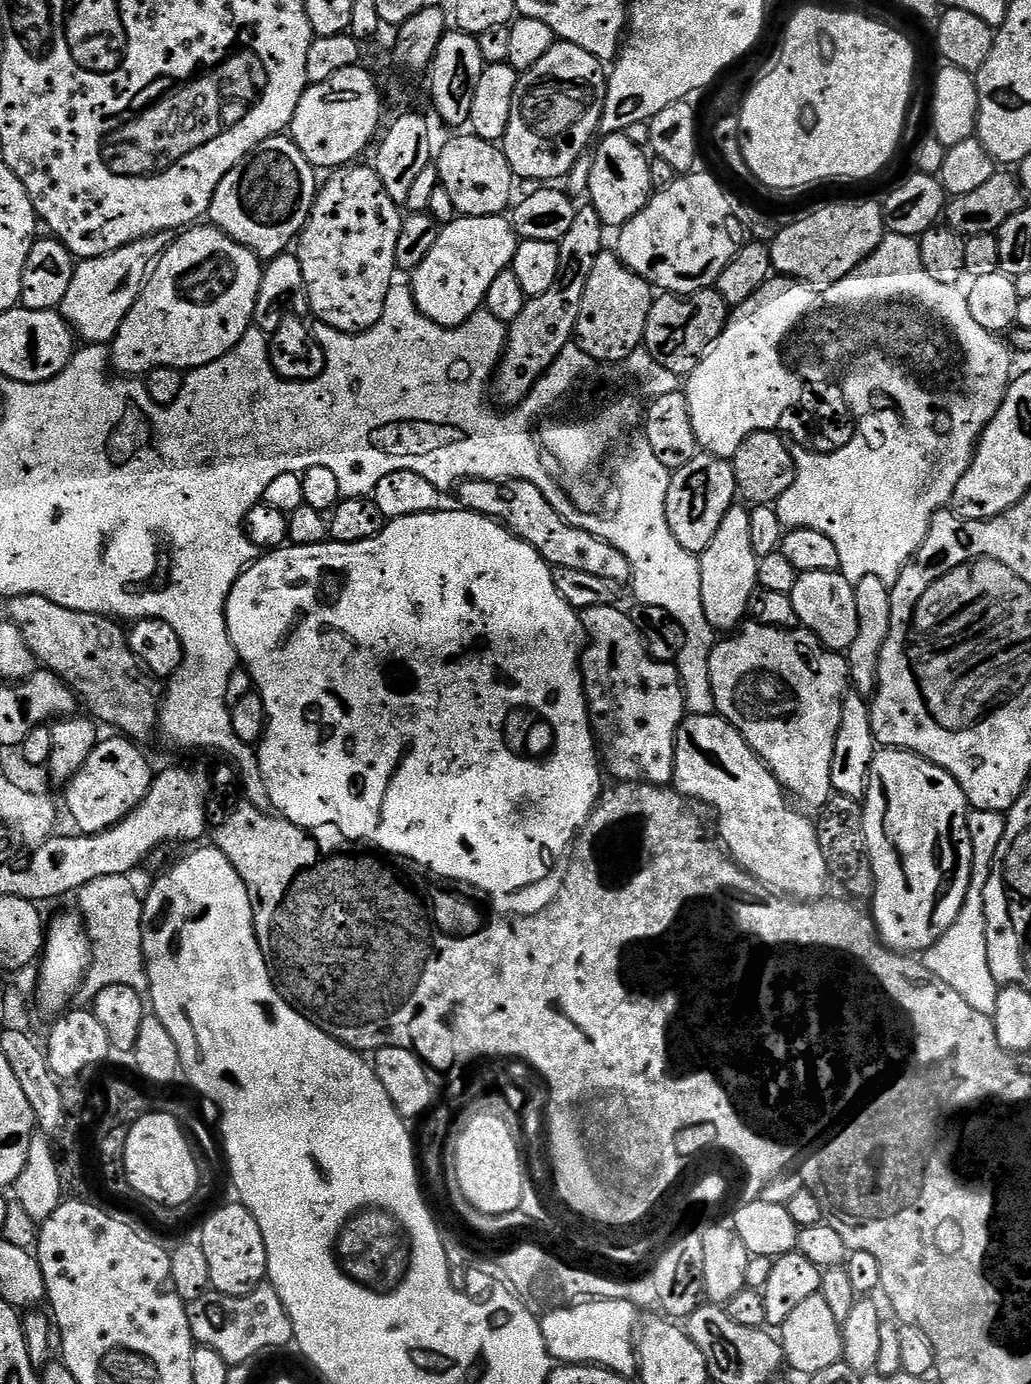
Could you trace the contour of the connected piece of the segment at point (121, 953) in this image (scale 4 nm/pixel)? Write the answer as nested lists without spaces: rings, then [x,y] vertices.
[[[107,876],[101,880],[90,882],[78,892],[78,898],[80,898],[80,908],[78,907],[78,912],[84,921],[84,927],[87,931],[88,939],[92,941],[92,966],[88,969],[88,974],[86,977],[86,988],[87,991],[90,990],[89,993],[98,993],[106,986],[112,986],[114,984],[125,984],[131,988],[139,988],[141,990],[148,988],[148,969],[144,959],[144,939],[142,938],[142,926],[144,925],[144,905],[142,903],[141,893],[136,893],[136,888],[130,881],[131,879],[129,879],[128,876]]]

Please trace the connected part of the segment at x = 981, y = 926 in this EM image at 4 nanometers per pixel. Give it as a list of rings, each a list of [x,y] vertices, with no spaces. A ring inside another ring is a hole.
[[[964,904],[950,930],[932,943],[931,948],[923,953],[922,962],[936,976],[954,986],[974,1010],[995,1013],[998,999],[998,982],[990,970],[988,957],[988,939],[986,938],[986,906],[984,904]]]

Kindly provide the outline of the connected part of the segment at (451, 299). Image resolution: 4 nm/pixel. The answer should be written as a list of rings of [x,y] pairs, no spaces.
[[[507,215],[461,216],[441,227],[434,248],[411,273],[416,308],[443,328],[461,328],[485,307],[488,291],[498,274],[509,271],[518,237]]]

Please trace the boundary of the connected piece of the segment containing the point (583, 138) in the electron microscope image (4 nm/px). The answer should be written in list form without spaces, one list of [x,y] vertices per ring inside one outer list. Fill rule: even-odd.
[[[560,40],[552,44],[550,50],[546,52],[538,60],[538,62],[528,72],[521,75],[518,86],[516,87],[516,97],[514,98],[514,106],[512,107],[512,114],[510,116],[510,126],[506,130],[504,139],[502,141],[502,151],[508,160],[508,164],[512,167],[513,173],[517,177],[520,176],[524,180],[540,180],[536,182],[556,182],[556,179],[567,177],[568,173],[573,168],[581,163],[580,155],[588,148],[588,143],[592,140],[592,135],[597,135],[600,126],[600,119],[604,113],[604,103],[606,102],[606,94],[608,93],[608,76],[606,75],[605,65],[598,58],[594,58],[594,54],[590,54],[586,50],[582,50],[582,46],[574,46],[570,42]]]

